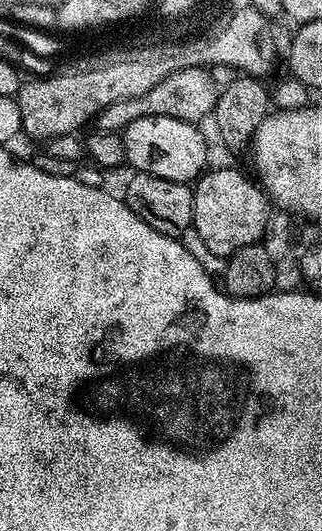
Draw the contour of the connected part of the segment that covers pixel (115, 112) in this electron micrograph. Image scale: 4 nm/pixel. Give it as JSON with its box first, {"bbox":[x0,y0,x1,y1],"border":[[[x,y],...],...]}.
{"bbox":[97,67,220,133],"border":[[[182,67],[176,75],[166,78],[166,82],[157,82],[153,89],[146,93],[141,93],[139,97],[129,97],[121,101],[113,101],[104,111],[97,116],[98,130],[114,131],[121,133],[133,121],[137,121],[146,115],[156,115],[157,117],[177,117],[186,123],[196,125],[202,124],[202,119],[212,114],[215,109],[215,102],[219,99],[220,88],[210,77],[206,67]]]}

